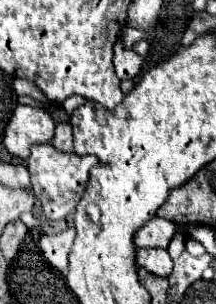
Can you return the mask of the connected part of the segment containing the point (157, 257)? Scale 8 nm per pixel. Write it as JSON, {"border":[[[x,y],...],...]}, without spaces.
{"border":[[[139,249],[137,265],[159,277],[167,277],[173,269],[173,261],[165,249]]]}

